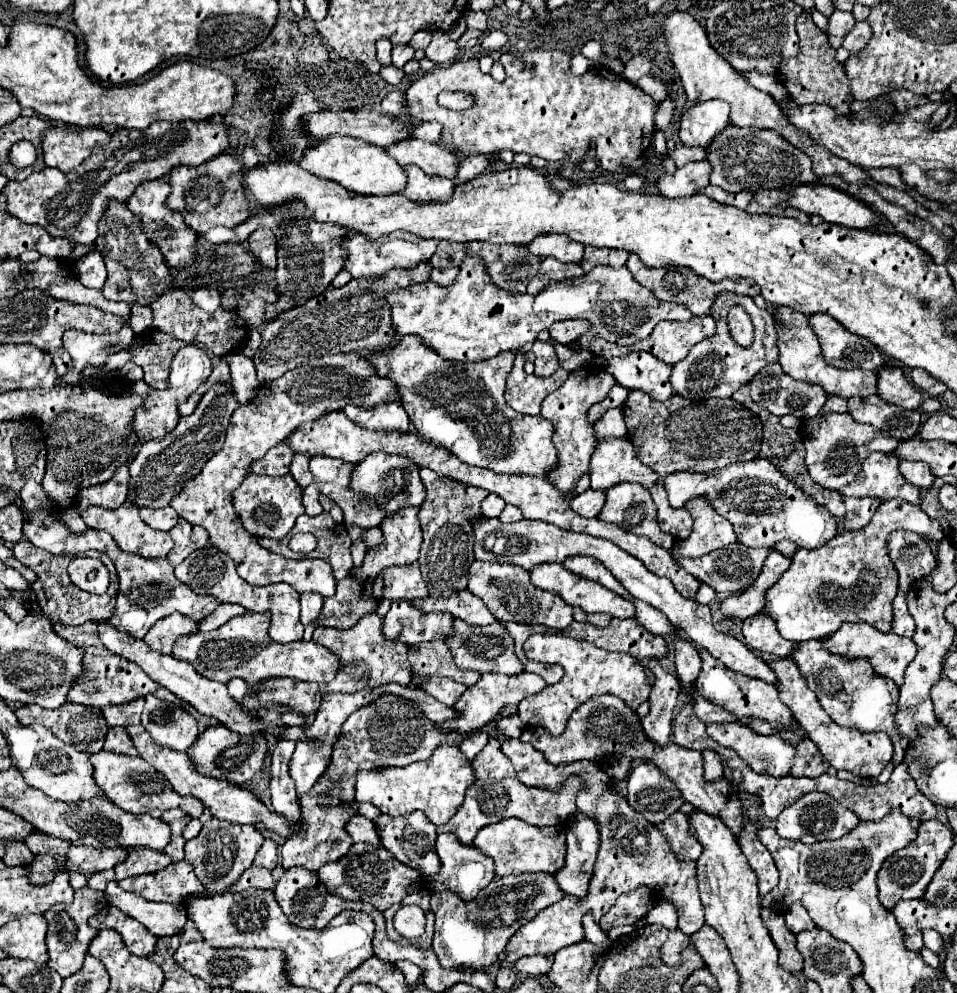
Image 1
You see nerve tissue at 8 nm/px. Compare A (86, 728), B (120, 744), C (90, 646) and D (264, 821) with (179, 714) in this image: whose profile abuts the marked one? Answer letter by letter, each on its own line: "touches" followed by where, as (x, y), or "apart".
A: apart
B: apart
C: touches (164, 700)
D: touches (151, 736)

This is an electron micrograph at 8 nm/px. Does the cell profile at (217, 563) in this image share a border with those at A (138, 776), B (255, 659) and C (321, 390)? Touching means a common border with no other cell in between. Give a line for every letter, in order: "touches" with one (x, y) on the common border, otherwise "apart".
A: apart
B: touches (269, 626)
C: touches (245, 579)

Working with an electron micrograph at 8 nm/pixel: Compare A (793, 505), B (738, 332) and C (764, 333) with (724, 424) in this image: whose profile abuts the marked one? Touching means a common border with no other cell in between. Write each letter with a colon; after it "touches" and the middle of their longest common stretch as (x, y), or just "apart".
A: touches (711, 470)
B: apart
C: touches (702, 399)

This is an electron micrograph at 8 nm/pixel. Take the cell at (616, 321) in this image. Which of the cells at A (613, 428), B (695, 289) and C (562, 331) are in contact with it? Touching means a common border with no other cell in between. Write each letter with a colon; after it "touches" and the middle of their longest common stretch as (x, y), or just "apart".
A: apart
B: touches (656, 295)
C: touches (574, 318)

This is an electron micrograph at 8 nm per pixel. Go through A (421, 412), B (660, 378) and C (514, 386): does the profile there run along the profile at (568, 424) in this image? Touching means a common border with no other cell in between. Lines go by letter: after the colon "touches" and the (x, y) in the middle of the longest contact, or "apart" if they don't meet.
A: touches (554, 442)
B: touches (610, 373)
C: touches (551, 392)

